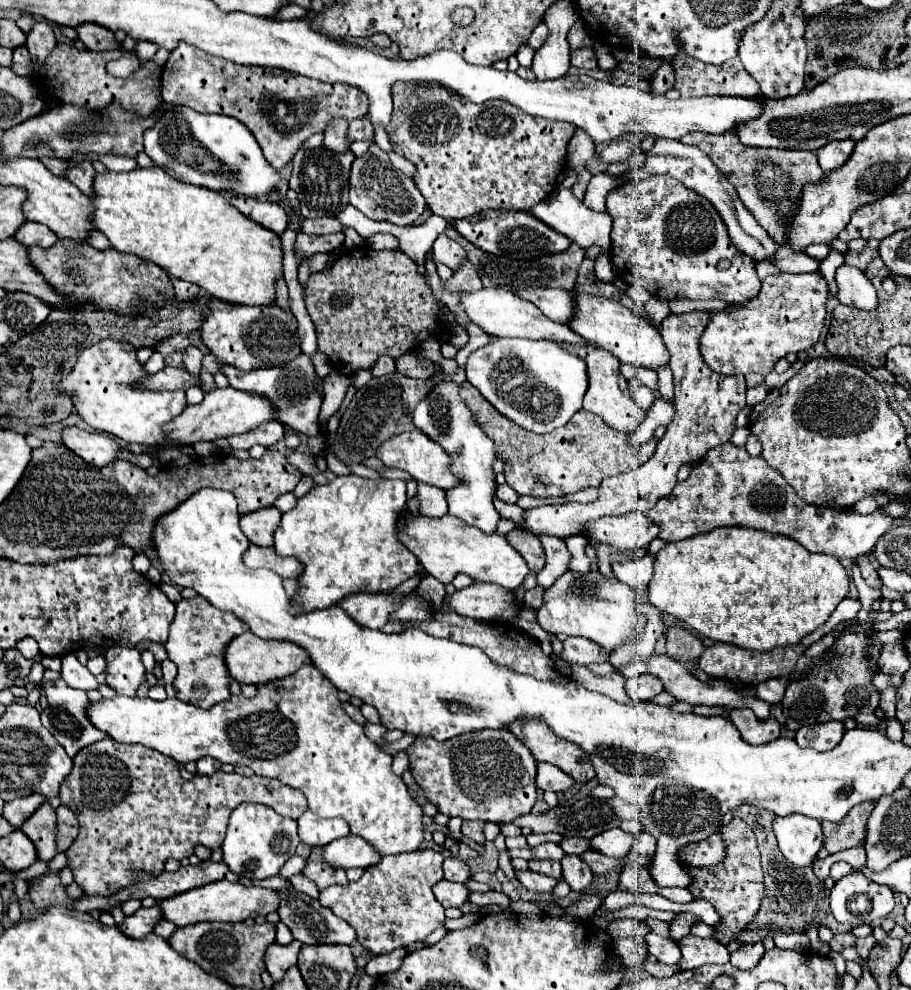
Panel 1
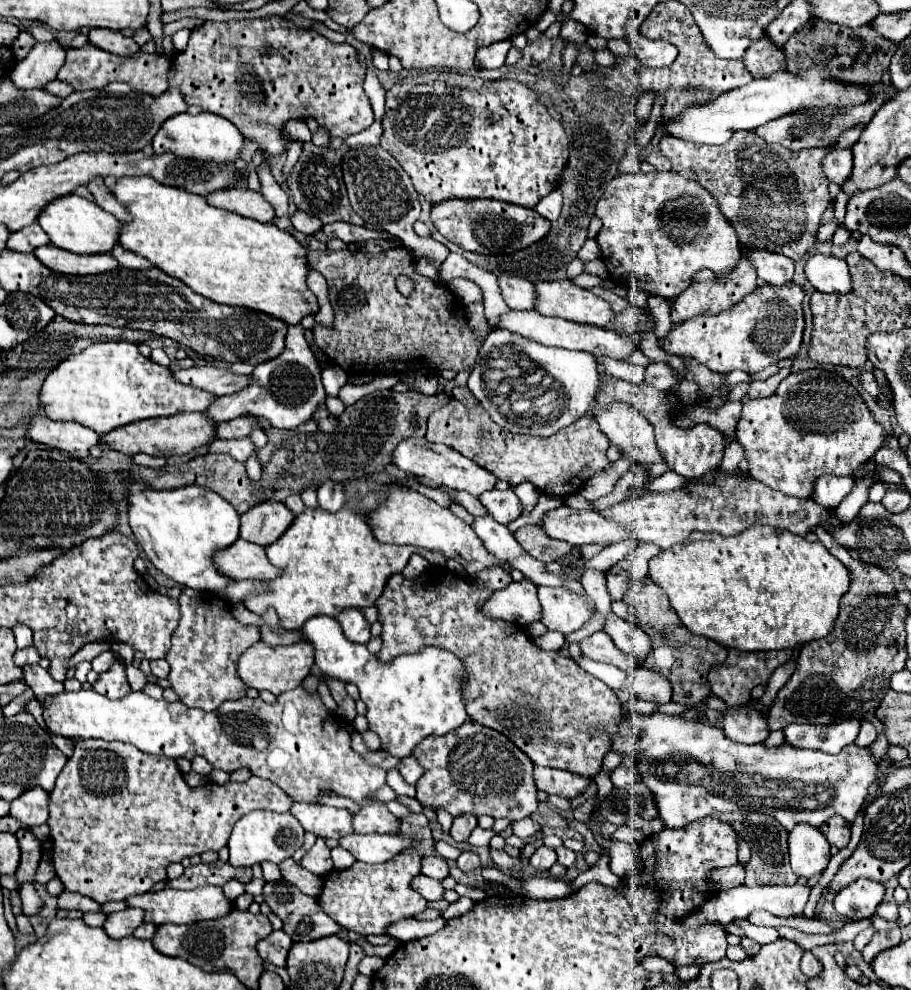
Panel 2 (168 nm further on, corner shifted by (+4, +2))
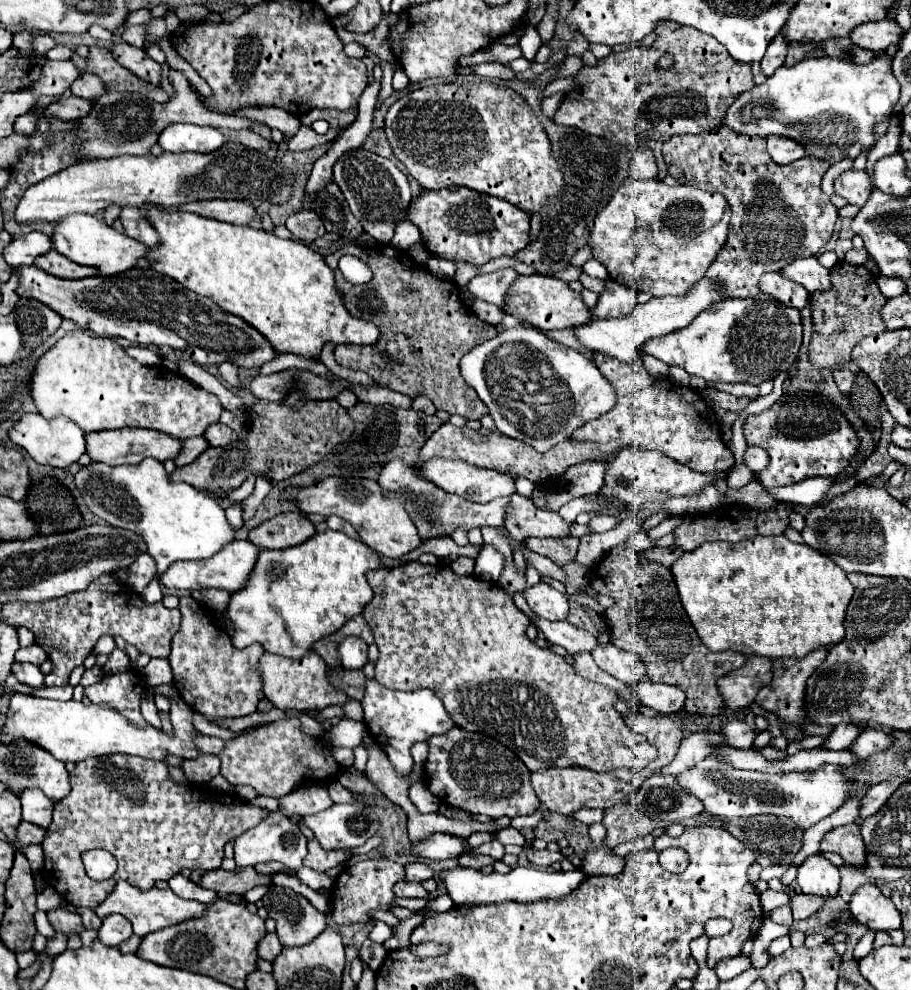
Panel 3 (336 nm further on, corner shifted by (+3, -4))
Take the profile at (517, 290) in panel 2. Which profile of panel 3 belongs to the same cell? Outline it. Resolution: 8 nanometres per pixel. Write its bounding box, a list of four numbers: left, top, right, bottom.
[467,268,517,306]

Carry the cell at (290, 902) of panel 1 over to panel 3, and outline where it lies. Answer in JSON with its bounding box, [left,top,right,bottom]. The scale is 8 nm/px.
[263,884,327,946]

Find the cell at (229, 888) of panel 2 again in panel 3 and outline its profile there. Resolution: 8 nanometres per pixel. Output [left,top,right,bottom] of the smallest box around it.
[169,874,217,904]

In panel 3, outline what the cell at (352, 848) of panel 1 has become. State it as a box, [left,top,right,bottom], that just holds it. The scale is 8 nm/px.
[409,834,465,860]

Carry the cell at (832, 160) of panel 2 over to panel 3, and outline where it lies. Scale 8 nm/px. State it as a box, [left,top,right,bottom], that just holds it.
[835,170,873,208]

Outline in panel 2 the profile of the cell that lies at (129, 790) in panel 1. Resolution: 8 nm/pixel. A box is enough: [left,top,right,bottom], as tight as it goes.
[48,738,294,904]

